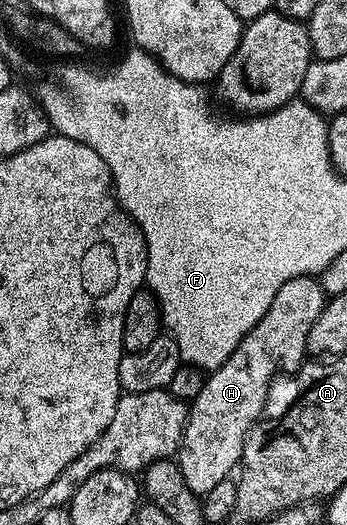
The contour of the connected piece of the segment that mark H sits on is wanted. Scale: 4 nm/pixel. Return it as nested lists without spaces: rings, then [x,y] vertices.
[[[295,276],[295,280],[287,280],[287,284],[275,292],[275,300],[271,300],[271,308],[267,308],[263,320],[243,336],[226,362],[202,381],[199,396],[195,396],[188,407],[183,436],[175,455],[179,472],[183,472],[183,480],[187,480],[187,488],[191,488],[193,494],[203,496],[211,492],[219,480],[230,477],[238,469],[245,437],[265,409],[270,384],[282,372],[298,370],[306,361],[307,336],[311,332],[311,324],[319,320],[326,301],[326,292],[316,277]]]

